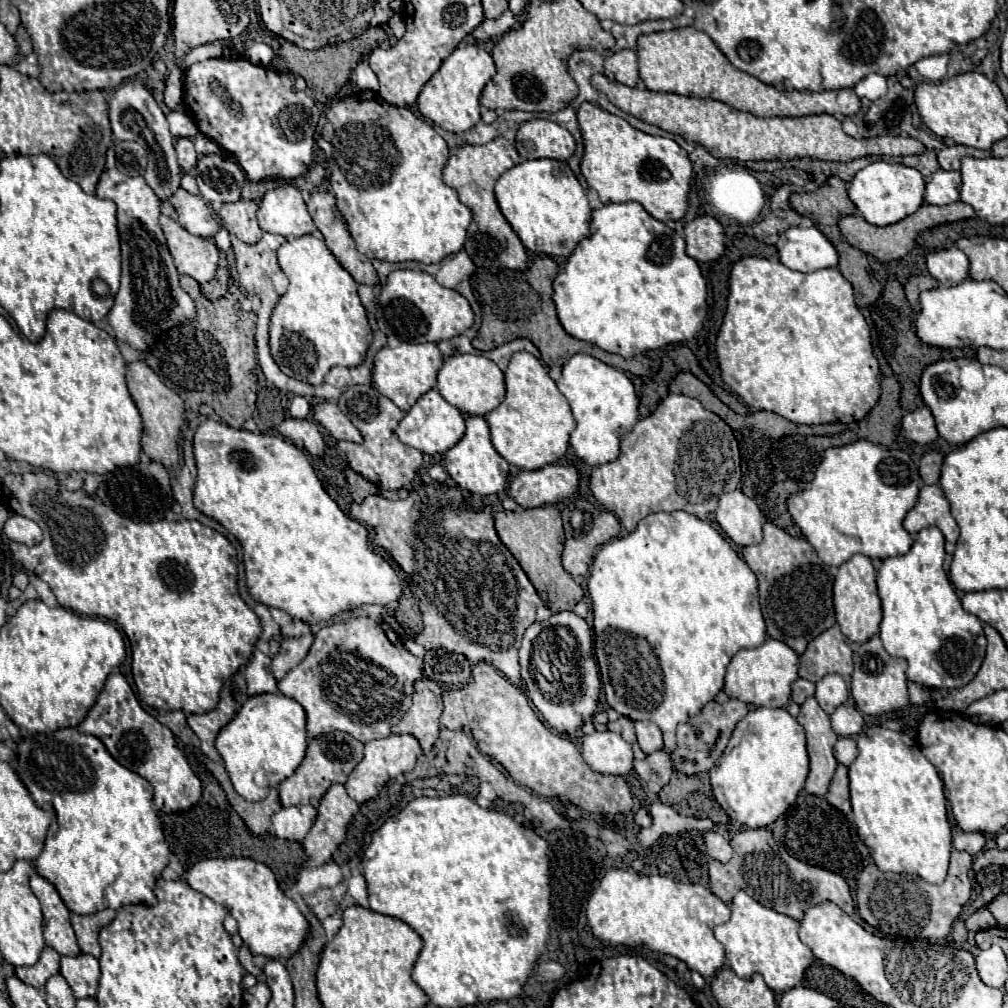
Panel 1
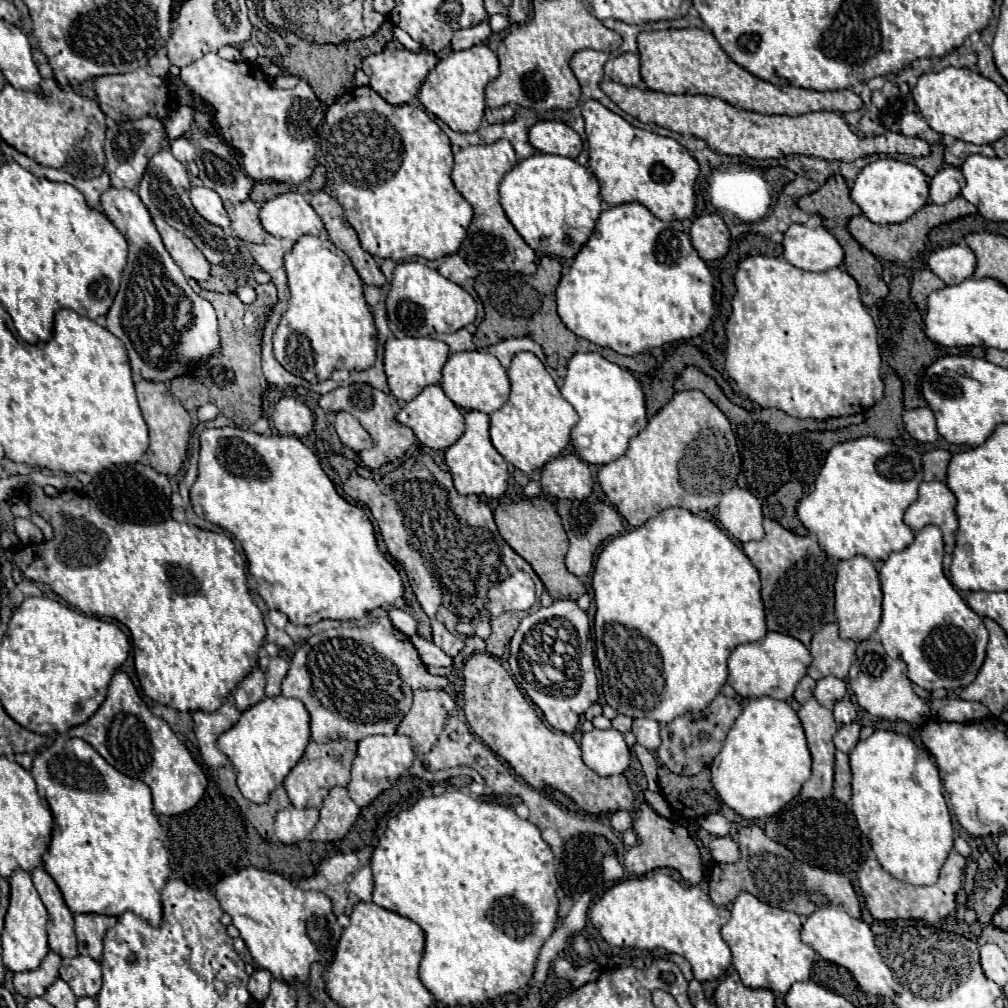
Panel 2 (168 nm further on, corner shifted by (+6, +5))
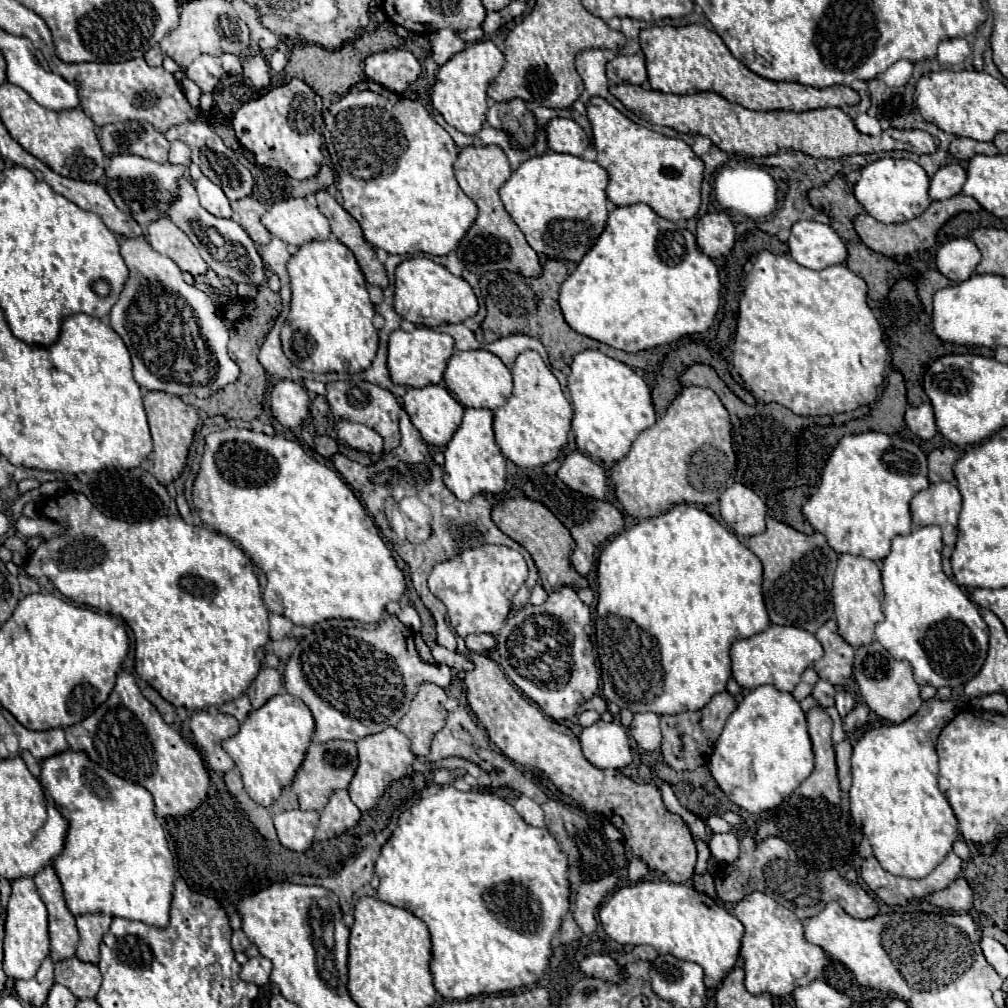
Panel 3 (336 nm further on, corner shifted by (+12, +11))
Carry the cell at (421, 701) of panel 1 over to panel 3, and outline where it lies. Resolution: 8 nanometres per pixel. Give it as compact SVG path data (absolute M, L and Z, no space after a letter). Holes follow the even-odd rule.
M422 684L412 700L410 710L398 722L398 730L412 742L412 752L420 756L430 754L430 742L438 730L444 728L448 712L444 708L448 696L436 684Z

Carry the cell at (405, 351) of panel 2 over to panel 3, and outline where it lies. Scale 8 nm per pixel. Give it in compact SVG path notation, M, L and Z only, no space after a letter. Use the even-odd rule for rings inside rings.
M418 326L412 332L396 330L390 334L390 342L388 342L390 378L396 384L404 384L404 386L412 386L412 388L440 384L444 380L444 370L446 370L446 364L452 354L454 354L454 338L450 334L434 332L424 326Z

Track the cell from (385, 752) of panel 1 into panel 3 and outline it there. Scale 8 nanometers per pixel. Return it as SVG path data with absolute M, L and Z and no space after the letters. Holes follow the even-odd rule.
M386 728L380 734L366 736L366 738L358 740L356 746L358 746L358 770L348 788L348 794L350 794L352 802L364 812L376 804L376 800L386 792L390 782L400 780L410 772L416 756L410 752L410 740L396 728Z

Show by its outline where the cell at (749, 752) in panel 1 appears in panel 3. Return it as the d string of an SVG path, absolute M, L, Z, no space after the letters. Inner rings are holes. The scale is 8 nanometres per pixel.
M774 686L746 692L718 738L708 760L708 770L726 796L746 812L780 806L814 770L806 716L794 696Z

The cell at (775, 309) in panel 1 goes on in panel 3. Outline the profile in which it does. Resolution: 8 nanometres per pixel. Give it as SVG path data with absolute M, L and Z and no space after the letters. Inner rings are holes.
M762 250L756 256L752 256L746 270L748 270L748 276L746 276L748 286L744 290L744 296L740 298L740 316L738 316L738 328L736 328L736 338L734 338L734 360L732 360L740 378L744 380L744 386L756 398L760 398L764 402L778 402L778 404L790 408L794 414L800 414L800 416L844 414L844 412L854 412L862 404L872 404L876 400L878 388L884 382L888 348L884 344L882 328L880 328L876 316L872 314L872 310L868 306L868 286L866 286L866 282L860 276L856 276L846 264L844 266L842 264L830 266L826 270L816 272L816 270L804 268L798 262L794 262L789 254L772 254L768 250Z

